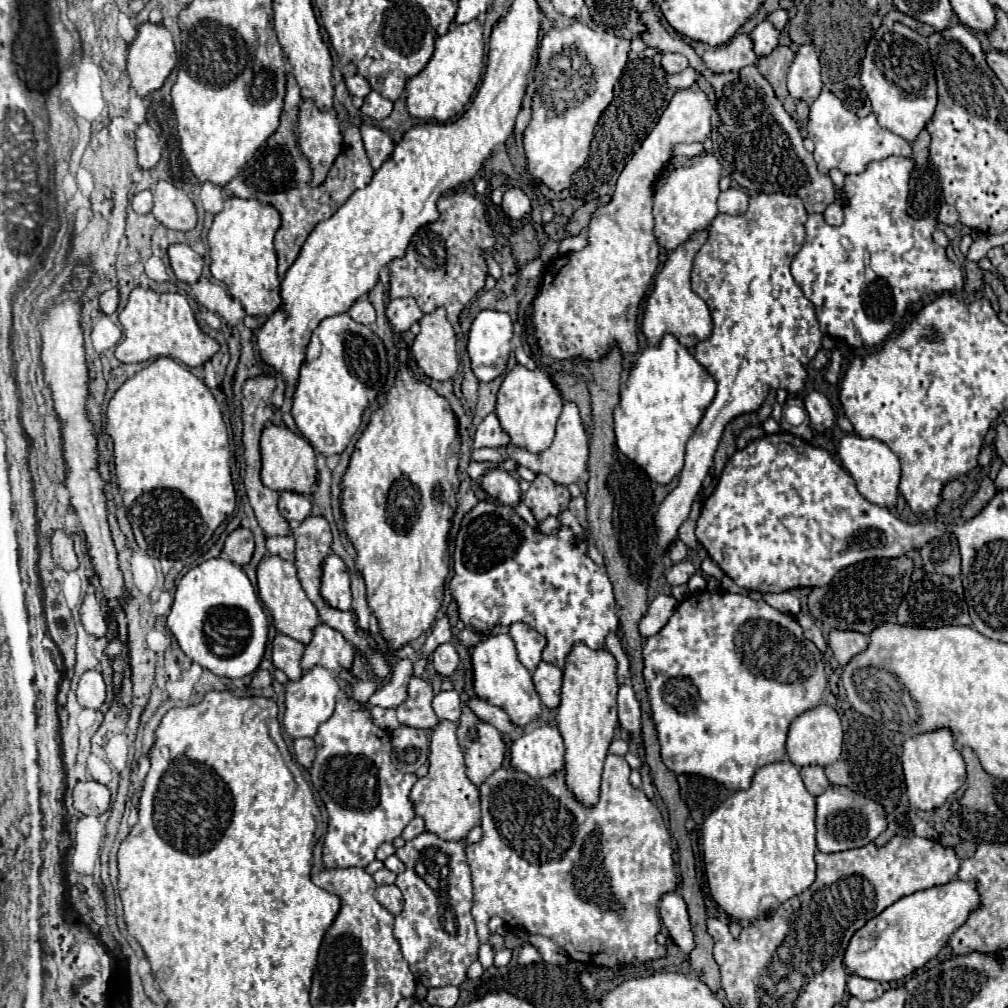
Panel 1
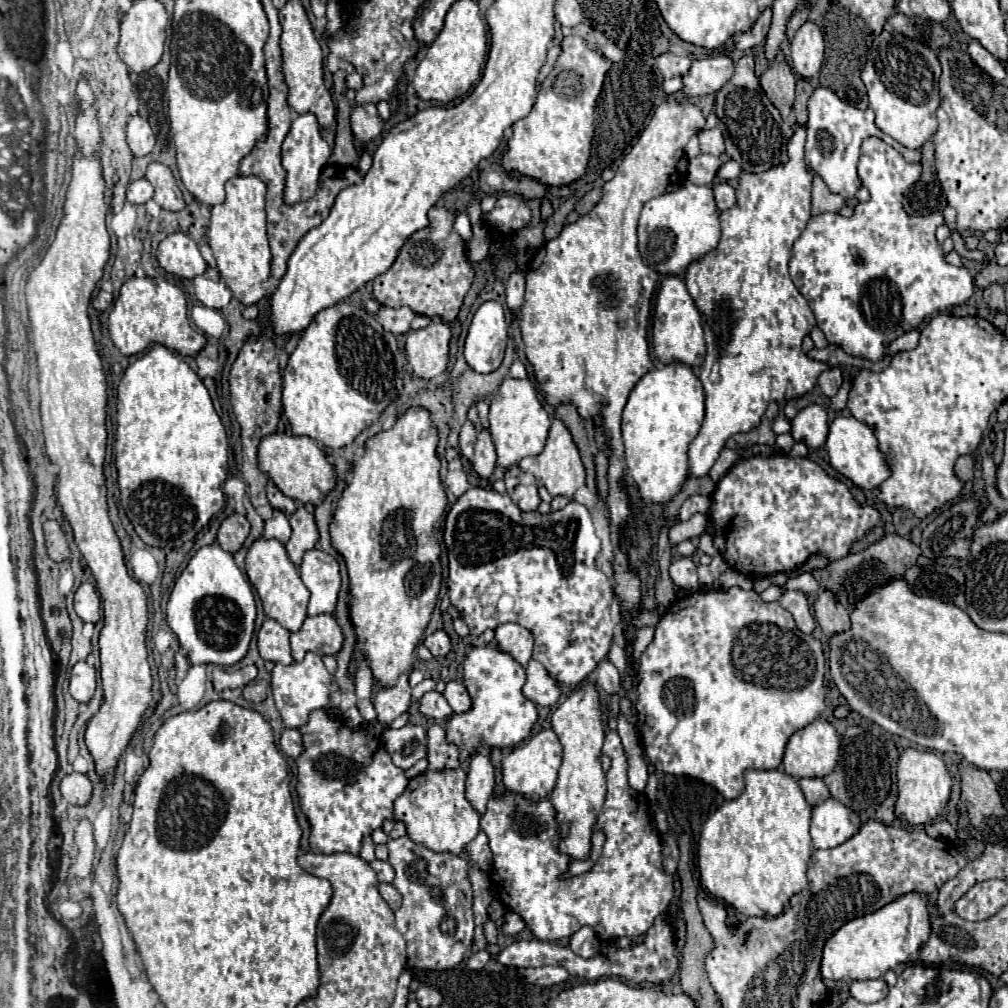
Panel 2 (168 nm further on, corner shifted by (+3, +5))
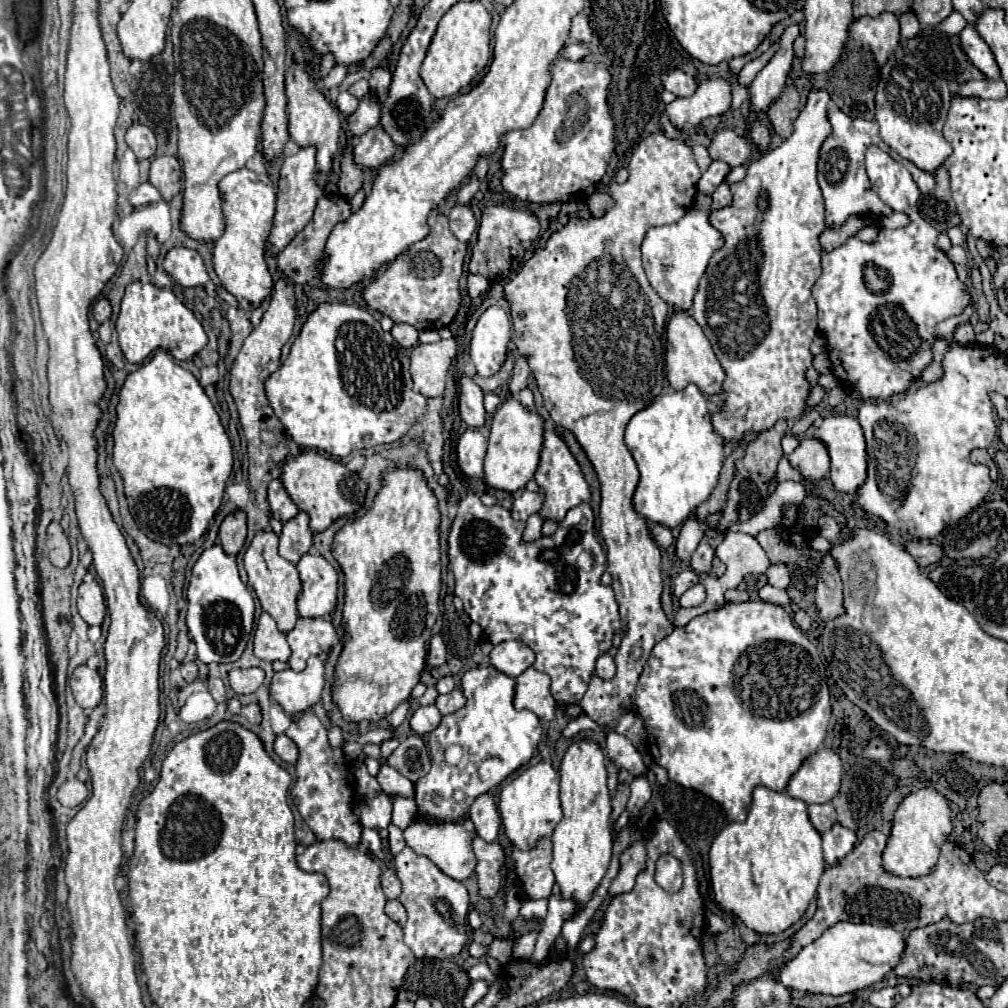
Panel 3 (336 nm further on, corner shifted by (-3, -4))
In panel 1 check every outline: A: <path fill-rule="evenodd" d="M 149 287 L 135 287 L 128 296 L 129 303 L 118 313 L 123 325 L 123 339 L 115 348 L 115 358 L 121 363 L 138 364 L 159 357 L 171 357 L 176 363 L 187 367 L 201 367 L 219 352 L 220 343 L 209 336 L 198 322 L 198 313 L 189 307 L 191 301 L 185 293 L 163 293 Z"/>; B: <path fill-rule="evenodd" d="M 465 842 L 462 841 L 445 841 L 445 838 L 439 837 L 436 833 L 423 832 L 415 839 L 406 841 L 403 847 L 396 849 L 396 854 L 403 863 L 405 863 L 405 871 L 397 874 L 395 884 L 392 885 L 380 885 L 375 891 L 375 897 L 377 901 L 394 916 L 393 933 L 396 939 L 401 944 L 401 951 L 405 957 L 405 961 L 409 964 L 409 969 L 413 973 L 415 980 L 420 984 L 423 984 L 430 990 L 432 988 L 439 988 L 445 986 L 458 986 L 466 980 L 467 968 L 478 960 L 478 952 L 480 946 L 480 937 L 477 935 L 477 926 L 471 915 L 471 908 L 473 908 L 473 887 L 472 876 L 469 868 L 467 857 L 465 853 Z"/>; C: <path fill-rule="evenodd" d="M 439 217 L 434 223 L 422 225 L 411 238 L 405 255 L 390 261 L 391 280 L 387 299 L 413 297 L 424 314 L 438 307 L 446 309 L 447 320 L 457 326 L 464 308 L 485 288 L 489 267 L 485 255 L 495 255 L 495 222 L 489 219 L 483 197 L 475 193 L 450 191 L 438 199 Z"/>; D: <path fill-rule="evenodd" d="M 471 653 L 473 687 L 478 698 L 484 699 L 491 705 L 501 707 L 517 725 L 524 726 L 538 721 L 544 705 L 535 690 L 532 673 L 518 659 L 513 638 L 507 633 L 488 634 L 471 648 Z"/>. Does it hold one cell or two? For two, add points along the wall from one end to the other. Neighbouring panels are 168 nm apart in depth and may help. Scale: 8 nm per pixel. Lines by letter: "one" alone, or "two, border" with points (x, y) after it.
A: one
B: two, border (393, 884), (398, 887), (403, 899), (402, 909), (393, 915)
C: one
D: one

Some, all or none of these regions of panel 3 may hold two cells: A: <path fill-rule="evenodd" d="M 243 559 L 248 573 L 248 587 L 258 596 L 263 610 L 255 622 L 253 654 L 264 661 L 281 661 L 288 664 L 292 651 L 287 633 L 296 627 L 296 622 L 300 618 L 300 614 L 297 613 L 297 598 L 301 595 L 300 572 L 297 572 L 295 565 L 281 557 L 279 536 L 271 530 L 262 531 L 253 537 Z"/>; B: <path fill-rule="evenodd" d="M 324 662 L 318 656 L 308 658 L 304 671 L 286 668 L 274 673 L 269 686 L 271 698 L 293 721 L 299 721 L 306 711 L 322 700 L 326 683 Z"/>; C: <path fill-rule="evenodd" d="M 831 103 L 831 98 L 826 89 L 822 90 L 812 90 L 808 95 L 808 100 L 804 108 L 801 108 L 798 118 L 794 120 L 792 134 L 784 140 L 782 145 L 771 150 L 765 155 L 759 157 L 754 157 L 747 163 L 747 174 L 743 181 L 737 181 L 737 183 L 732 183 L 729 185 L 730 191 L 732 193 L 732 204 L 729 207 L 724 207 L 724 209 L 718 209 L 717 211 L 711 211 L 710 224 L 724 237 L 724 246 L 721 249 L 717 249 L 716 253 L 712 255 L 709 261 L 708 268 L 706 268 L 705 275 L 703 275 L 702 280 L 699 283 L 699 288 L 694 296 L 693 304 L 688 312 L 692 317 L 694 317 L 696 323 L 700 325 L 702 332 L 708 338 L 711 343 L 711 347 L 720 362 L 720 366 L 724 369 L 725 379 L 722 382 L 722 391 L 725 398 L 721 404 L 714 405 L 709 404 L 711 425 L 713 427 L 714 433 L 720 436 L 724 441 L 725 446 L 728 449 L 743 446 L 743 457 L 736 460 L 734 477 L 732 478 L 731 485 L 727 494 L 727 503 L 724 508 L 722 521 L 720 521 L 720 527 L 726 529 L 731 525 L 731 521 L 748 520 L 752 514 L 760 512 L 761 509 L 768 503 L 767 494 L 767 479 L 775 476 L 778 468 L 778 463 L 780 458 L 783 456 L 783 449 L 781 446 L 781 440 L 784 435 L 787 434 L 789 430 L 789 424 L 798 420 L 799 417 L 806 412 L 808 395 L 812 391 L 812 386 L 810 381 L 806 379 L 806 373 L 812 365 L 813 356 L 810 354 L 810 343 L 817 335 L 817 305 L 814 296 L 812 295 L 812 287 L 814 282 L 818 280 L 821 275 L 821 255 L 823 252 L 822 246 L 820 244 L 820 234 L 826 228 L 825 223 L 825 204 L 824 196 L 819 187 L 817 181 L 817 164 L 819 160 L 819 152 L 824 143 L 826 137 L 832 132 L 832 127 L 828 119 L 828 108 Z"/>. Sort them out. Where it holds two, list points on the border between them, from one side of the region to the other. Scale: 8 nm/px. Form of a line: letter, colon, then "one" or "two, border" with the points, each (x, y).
A: two, border (263, 612), (266, 612), (273, 619), (277, 628), (286, 634)
B: one
C: two, border (788, 424), (780, 418), (771, 428), (760, 432), (743, 446)

